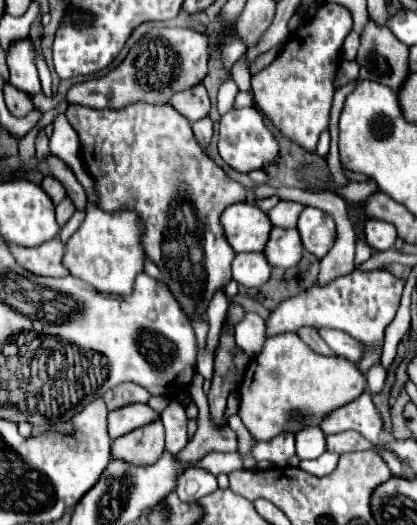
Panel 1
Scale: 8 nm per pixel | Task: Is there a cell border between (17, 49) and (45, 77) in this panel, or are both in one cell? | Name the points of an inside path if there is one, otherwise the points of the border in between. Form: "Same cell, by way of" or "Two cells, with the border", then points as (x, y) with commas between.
Two cells, with the border (36, 51), (35, 63), (38, 70), (42, 91)

